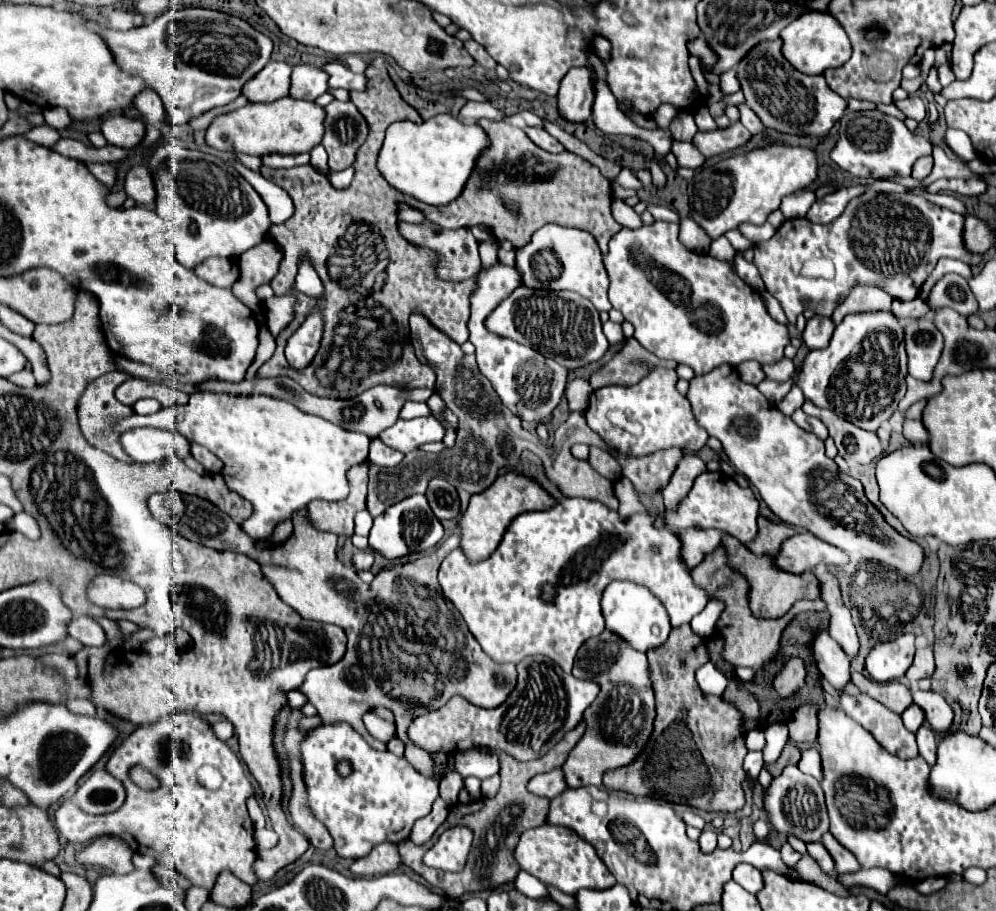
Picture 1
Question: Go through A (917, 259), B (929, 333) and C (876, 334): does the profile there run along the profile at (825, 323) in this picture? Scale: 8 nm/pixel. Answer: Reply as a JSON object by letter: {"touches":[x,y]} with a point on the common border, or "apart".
{"A":{"touches":[823,315]},"B":"apart","C":{"touches":[828,343]}}

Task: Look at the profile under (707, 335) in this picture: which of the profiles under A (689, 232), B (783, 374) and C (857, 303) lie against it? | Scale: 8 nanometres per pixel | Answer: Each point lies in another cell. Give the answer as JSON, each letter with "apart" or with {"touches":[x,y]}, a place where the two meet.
{"A":{"touches":[683,241]},"B":{"touches":[772,361]},"C":"apart"}

